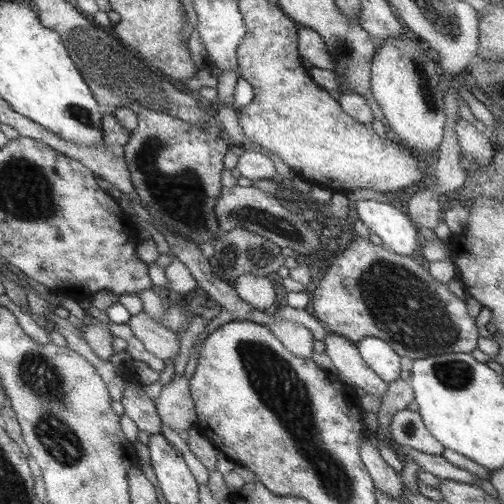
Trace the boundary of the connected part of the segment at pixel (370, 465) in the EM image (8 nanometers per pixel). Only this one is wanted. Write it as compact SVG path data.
M362 438L361 440L361 459L364 460L369 475L373 476L377 490L388 494L390 498L400 498L403 481L386 464L378 450L370 444L368 438Z

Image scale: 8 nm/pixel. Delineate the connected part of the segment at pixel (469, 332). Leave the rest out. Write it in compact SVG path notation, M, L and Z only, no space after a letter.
M355 235L348 248L336 253L320 280L312 296L313 316L327 331L342 335L353 343L357 344L366 337L385 339L399 355L412 359L448 353L471 353L476 344L480 344L476 320L468 314L464 301L458 299L447 284L440 284L434 279L416 260L419 258L396 254L385 246L372 243L370 239Z

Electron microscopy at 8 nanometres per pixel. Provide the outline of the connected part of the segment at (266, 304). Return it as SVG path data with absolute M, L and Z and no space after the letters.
M251 272L239 276L236 280L235 289L242 300L264 312L264 309L272 310L272 304L276 302L276 292L272 286L270 276L259 277Z

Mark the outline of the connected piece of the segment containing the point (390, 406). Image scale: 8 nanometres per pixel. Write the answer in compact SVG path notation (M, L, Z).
M398 379L389 383L389 390L382 400L382 406L377 413L377 422L384 432L384 430L390 429L392 418L399 411L407 409L408 405L415 401L409 380Z

